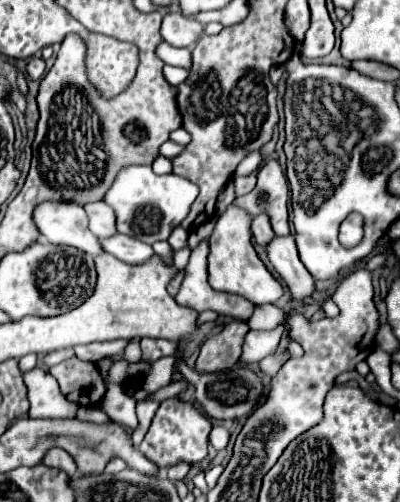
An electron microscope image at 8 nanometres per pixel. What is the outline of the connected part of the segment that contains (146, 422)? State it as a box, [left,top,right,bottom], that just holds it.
[132,401,158,447]

